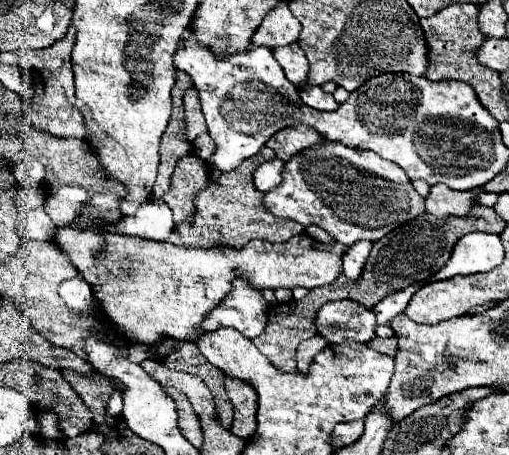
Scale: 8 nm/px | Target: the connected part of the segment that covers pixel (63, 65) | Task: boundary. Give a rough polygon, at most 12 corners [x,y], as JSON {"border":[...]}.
{"border":[[76,27],[28,51],[26,123],[56,137],[86,137],[74,107],[70,51]]}

